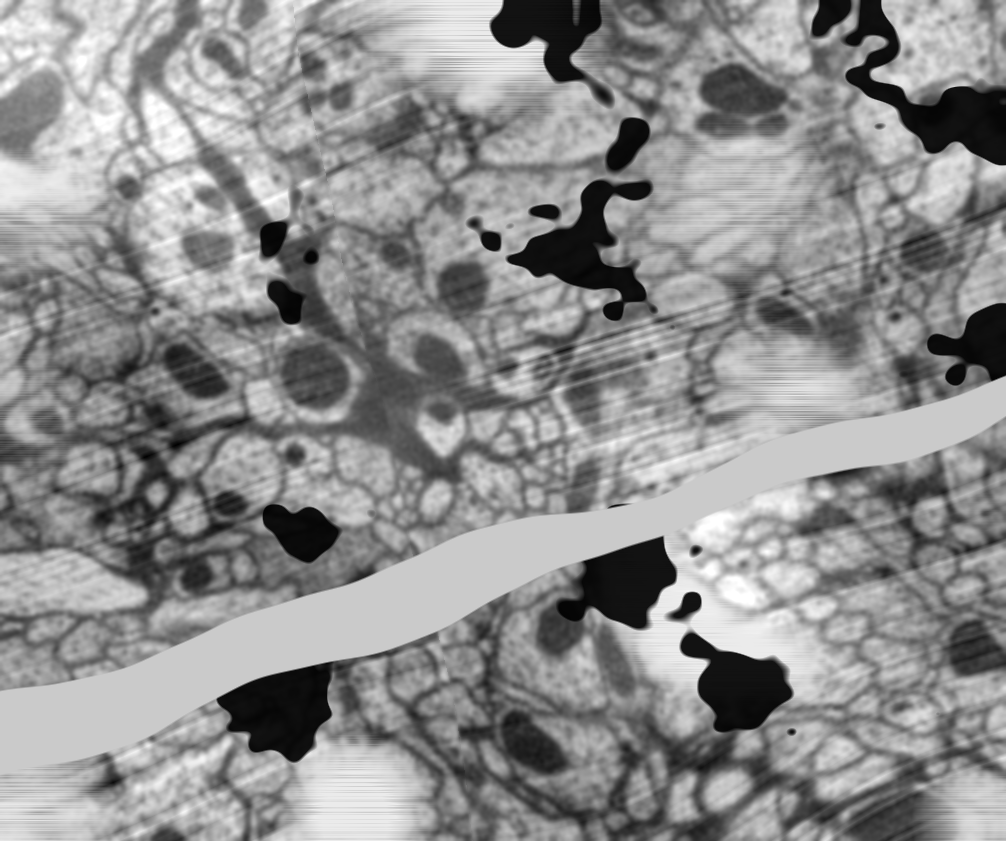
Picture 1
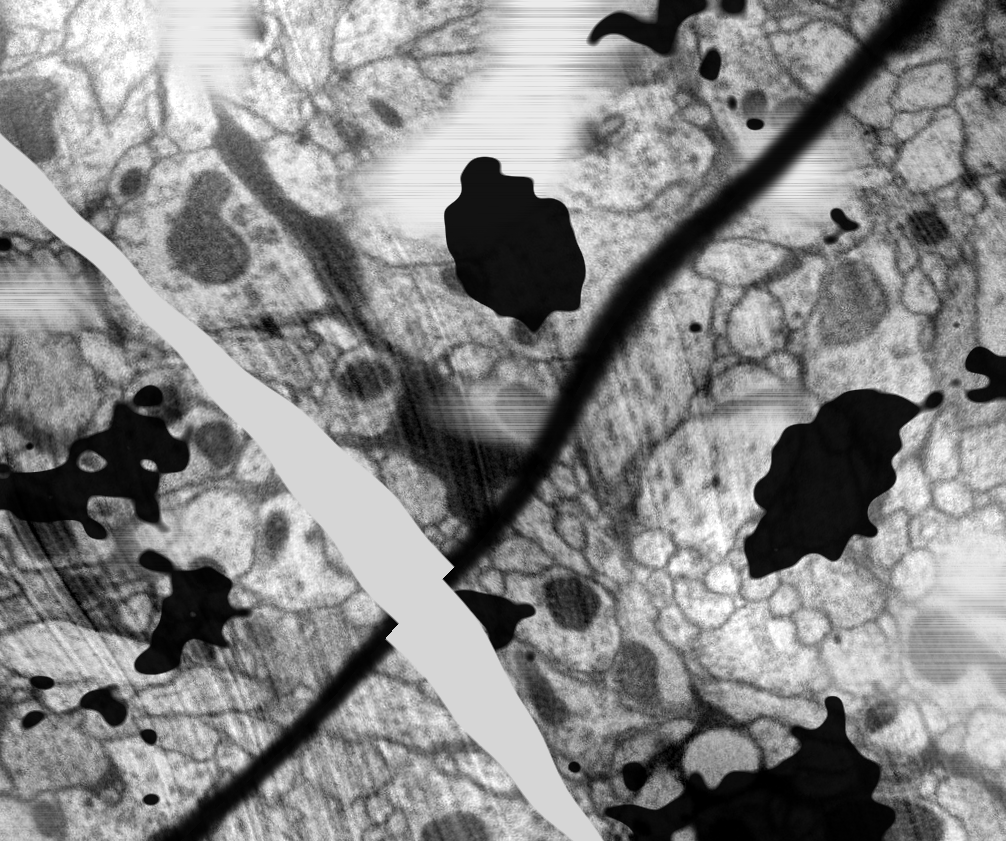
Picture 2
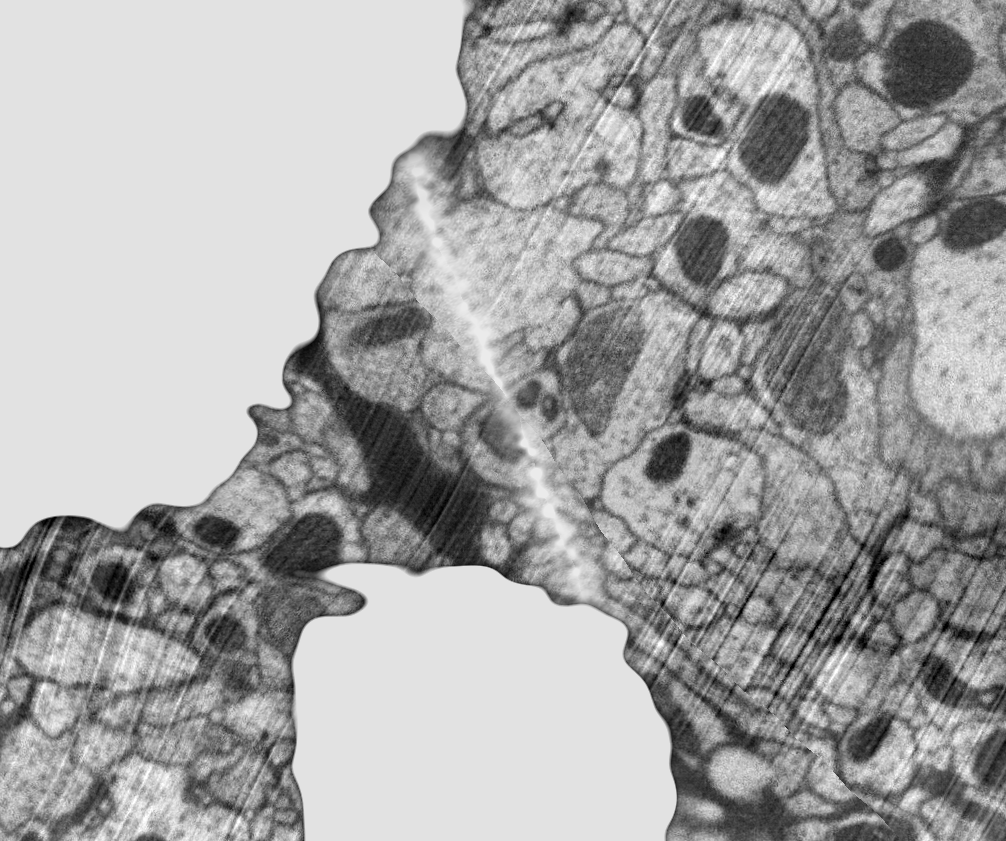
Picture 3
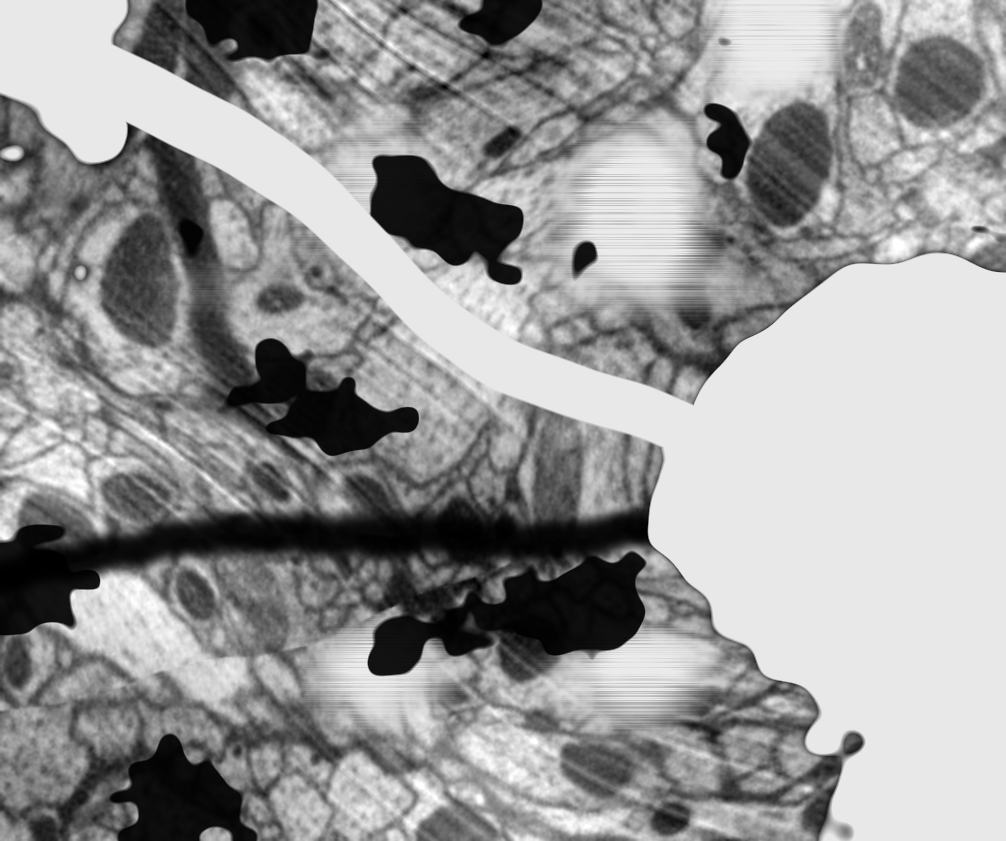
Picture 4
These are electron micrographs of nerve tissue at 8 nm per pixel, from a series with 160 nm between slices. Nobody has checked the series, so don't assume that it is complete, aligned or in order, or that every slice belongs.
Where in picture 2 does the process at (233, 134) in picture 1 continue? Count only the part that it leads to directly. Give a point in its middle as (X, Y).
(252, 124)

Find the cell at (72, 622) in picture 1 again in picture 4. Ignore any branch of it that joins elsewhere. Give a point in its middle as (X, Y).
(25, 656)

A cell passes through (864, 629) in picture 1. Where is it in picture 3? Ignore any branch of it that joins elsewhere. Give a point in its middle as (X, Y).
(794, 646)

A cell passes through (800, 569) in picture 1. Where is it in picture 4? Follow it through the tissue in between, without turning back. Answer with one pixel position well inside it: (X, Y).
(701, 624)

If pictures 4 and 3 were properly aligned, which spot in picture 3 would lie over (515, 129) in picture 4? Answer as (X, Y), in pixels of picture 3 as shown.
(496, 84)

